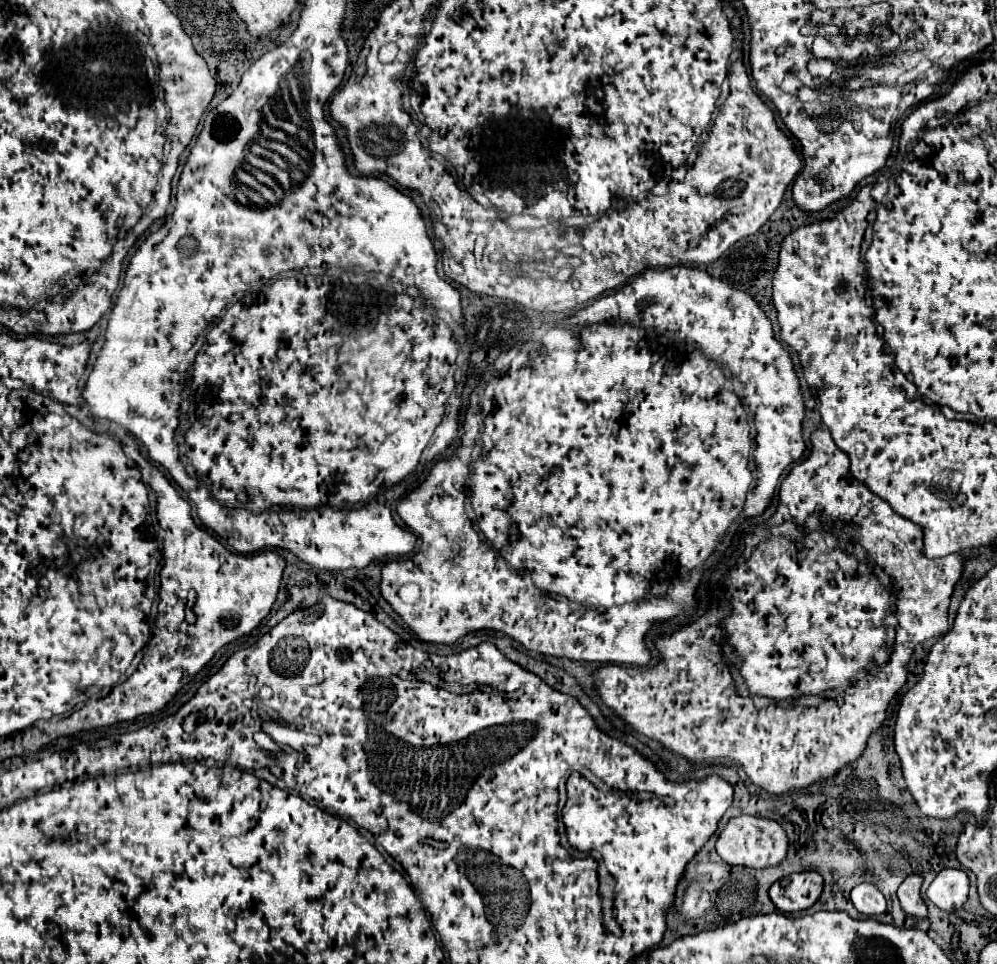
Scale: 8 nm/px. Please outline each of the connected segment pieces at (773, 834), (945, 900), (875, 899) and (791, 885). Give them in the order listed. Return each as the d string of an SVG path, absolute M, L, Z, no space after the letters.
M735 816L727 822L717 840L717 854L731 866L747 866L747 868L769 868L777 866L787 854L787 836L785 830L769 818L757 816Z
M943 868L931 882L927 896L941 910L953 912L967 902L969 876L957 868Z
M863 882L863 884L857 884L853 890L851 890L851 900L855 904L855 908L865 914L865 916L877 916L877 914L883 914L885 908L887 908L887 902L885 902L885 896L881 894L881 890L871 884L871 882Z
M799 872L799 874L791 874L791 876L777 880L771 886L769 896L771 896L773 904L777 906L777 910L799 912L799 910L813 906L817 902L817 898L821 896L821 890L823 890L821 874Z

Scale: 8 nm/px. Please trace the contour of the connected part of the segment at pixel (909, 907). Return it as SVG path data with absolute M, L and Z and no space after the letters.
M915 872L915 874L909 874L897 890L901 908L905 910L905 914L913 918L927 918L927 906L921 898L921 884L923 884L923 876Z

